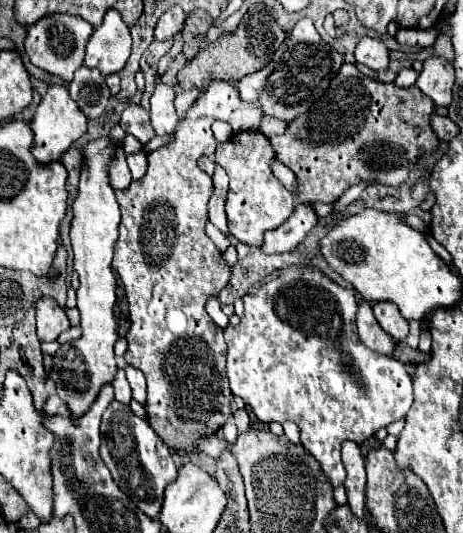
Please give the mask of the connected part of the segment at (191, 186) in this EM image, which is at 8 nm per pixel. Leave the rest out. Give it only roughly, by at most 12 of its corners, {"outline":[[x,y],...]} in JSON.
{"outline":[[213,82],[147,156],[113,268],[147,422],[195,452],[231,416],[231,266],[205,234],[211,124],[261,106]]}

